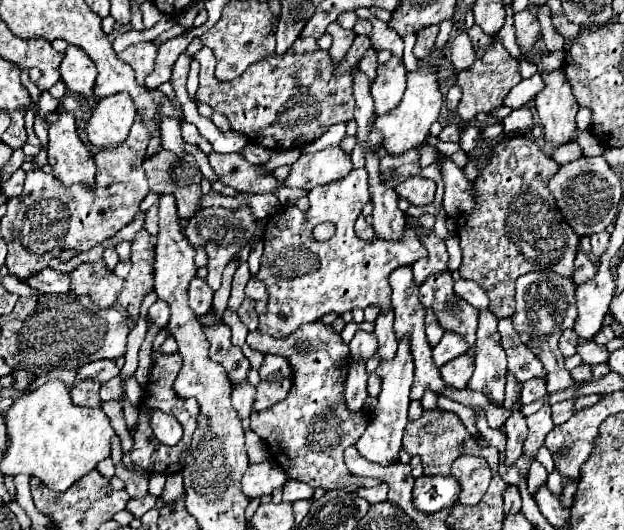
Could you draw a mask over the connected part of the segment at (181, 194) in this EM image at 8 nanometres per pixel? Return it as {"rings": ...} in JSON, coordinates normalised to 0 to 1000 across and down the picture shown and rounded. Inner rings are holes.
{"rings":[[[256,283],[244,298],[234,298],[228,313],[234,321],[244,362],[266,362],[282,370],[288,411],[301,415],[317,400],[317,385],[324,374],[324,325],[301,287],[295,287],[292,294],[279,294],[276,287]]]}

